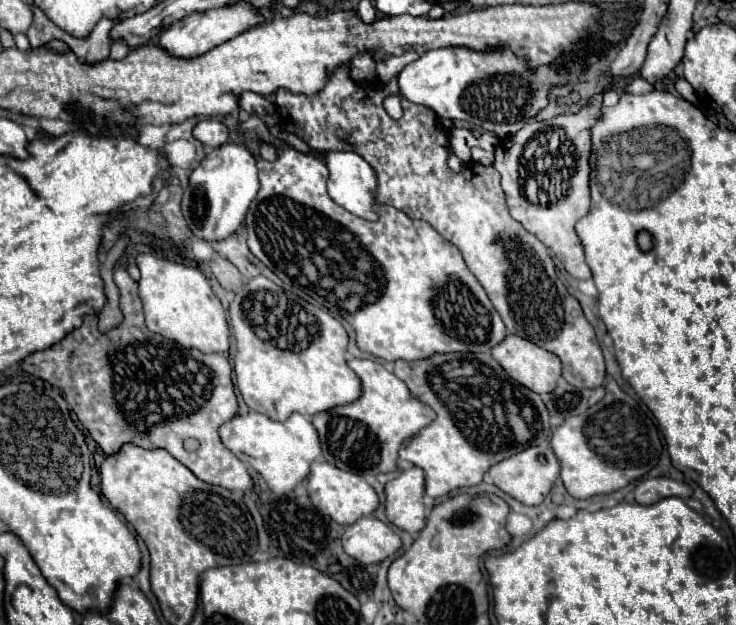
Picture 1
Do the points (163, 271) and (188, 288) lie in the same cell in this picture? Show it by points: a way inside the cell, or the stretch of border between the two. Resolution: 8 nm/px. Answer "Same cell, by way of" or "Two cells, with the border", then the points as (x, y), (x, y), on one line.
Same cell, by way of (175, 283)

